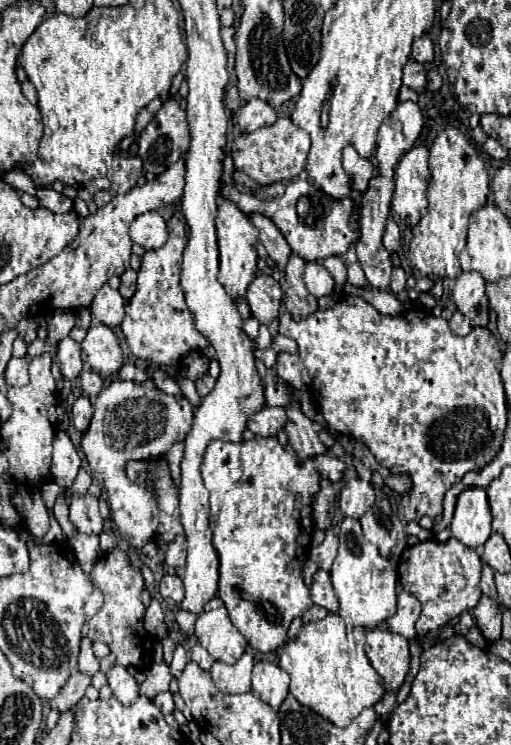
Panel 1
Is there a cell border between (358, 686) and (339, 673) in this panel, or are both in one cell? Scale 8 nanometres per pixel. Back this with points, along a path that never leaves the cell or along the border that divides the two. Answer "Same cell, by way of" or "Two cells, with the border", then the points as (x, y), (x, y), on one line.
Same cell, by way of (350, 681)

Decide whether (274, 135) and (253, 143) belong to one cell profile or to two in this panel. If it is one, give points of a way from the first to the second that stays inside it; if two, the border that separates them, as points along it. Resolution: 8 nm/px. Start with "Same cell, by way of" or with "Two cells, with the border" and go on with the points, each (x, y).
Same cell, by way of (263, 137)

